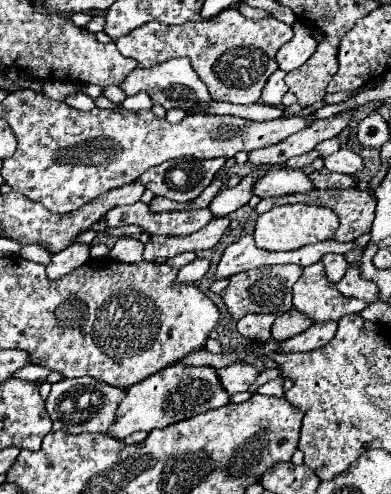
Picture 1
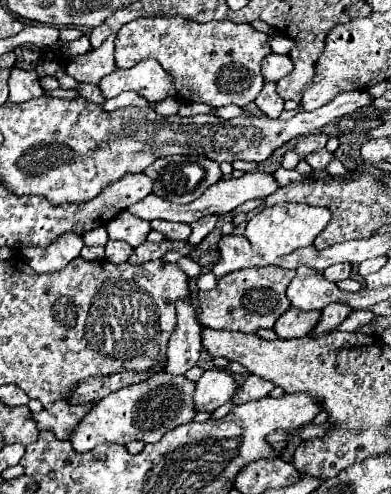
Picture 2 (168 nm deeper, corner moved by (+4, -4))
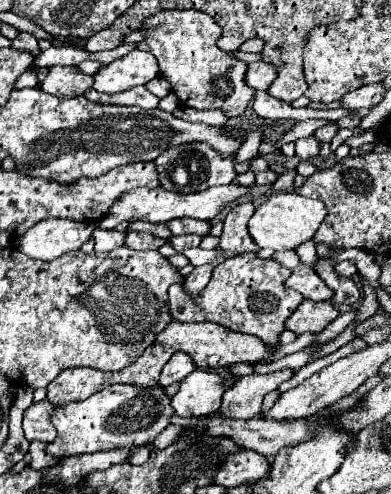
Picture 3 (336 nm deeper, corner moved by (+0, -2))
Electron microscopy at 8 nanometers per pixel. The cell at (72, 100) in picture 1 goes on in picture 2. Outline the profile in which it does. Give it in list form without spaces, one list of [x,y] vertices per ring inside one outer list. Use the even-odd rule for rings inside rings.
[[[18,66],[10,72],[10,98],[12,102],[24,102],[32,98],[42,98],[46,92],[40,86],[40,76],[32,70],[22,70]]]

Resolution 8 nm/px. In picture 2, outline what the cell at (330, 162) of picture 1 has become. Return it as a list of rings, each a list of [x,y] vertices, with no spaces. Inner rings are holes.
[[[326,148],[324,150],[320,150],[320,152],[316,152],[316,154],[310,154],[310,156],[306,156],[306,162],[314,168],[314,170],[324,170],[328,164],[330,164],[330,160],[334,158],[334,154],[332,152],[328,152]]]

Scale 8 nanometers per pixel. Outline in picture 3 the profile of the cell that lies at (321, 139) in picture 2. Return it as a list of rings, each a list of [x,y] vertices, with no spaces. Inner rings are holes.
[[[328,122],[328,124],[324,124],[322,128],[318,128],[314,136],[316,136],[320,142],[332,142],[332,138],[334,138],[336,134],[338,134],[338,124]]]

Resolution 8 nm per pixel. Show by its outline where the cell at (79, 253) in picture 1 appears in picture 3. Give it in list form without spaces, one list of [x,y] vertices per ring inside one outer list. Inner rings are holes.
[[[56,218],[56,220],[40,220],[36,226],[26,230],[18,238],[20,252],[28,254],[36,260],[54,260],[68,250],[80,250],[92,236],[94,224]]]

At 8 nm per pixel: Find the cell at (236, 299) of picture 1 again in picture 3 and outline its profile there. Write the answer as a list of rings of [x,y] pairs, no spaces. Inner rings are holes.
[[[240,254],[224,260],[216,266],[212,280],[198,294],[190,296],[184,292],[184,282],[170,286],[170,314],[178,322],[214,322],[232,332],[244,332],[258,336],[266,346],[278,346],[284,322],[300,306],[304,296],[284,288],[284,280],[290,270],[276,260],[262,260],[254,254]]]

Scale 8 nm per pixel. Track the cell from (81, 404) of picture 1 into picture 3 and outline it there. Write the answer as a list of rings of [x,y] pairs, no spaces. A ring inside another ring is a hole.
[[[42,400],[30,404],[30,408],[24,412],[26,440],[52,442],[56,438],[56,430],[52,428],[52,422],[48,422],[48,410],[52,410],[52,404],[48,400]]]

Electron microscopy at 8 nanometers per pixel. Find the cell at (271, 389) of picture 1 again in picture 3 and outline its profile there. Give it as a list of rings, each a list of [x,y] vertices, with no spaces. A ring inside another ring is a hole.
[[[284,368],[280,372],[272,372],[272,374],[250,374],[250,376],[242,376],[238,378],[238,382],[224,392],[222,398],[222,408],[220,414],[228,416],[228,418],[254,418],[260,412],[262,406],[262,398],[276,390],[282,382],[290,380],[294,374],[294,370]]]

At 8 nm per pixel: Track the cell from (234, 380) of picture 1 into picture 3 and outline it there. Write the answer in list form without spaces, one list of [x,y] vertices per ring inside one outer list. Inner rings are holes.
[[[204,370],[190,372],[180,382],[178,392],[172,396],[174,414],[178,414],[182,418],[190,418],[190,416],[208,416],[212,412],[218,412],[220,404],[222,404],[222,394],[224,394],[224,386],[220,384],[220,380],[222,380],[222,376],[216,372],[204,372]]]

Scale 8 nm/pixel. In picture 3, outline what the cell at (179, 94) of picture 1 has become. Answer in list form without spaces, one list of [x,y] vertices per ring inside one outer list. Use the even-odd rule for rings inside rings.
[[[132,50],[126,56],[102,66],[94,74],[94,90],[98,92],[120,92],[132,86],[142,86],[158,76],[156,58],[150,52]]]

